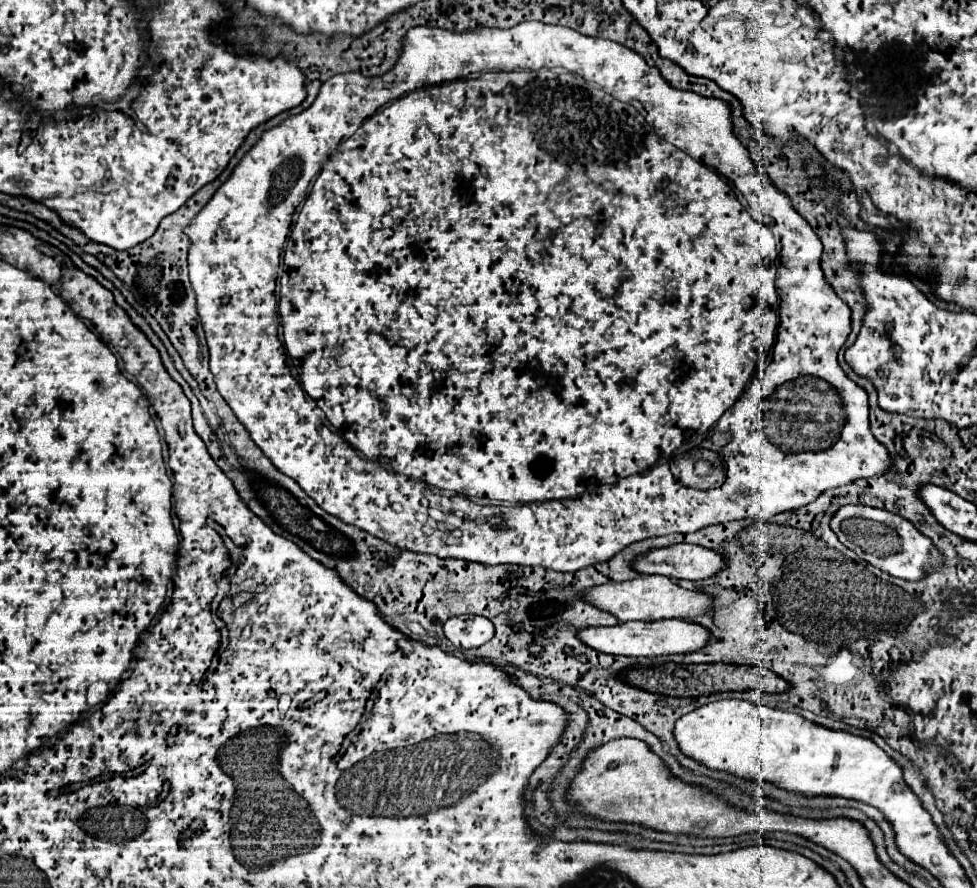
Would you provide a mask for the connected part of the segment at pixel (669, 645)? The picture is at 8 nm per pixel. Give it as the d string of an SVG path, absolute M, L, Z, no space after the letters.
M659 619L659 621L649 621L649 623L643 623L643 621L617 623L613 627L587 627L587 629L577 631L577 639L583 645L601 653L609 653L609 655L657 657L657 655L699 651L709 641L709 631L697 623L687 623L683 619Z

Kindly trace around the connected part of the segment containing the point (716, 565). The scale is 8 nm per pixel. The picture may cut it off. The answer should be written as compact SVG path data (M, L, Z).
M669 545L663 549L651 549L645 555L635 557L631 565L641 575L663 575L671 579L707 579L725 567L721 555L699 545Z

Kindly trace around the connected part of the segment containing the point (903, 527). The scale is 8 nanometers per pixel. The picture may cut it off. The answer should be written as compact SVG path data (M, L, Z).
M843 505L833 513L829 527L847 549L855 551L863 561L893 577L917 581L925 577L925 573L941 565L941 553L933 549L933 543L913 525L909 525L909 521L895 513L867 505Z

